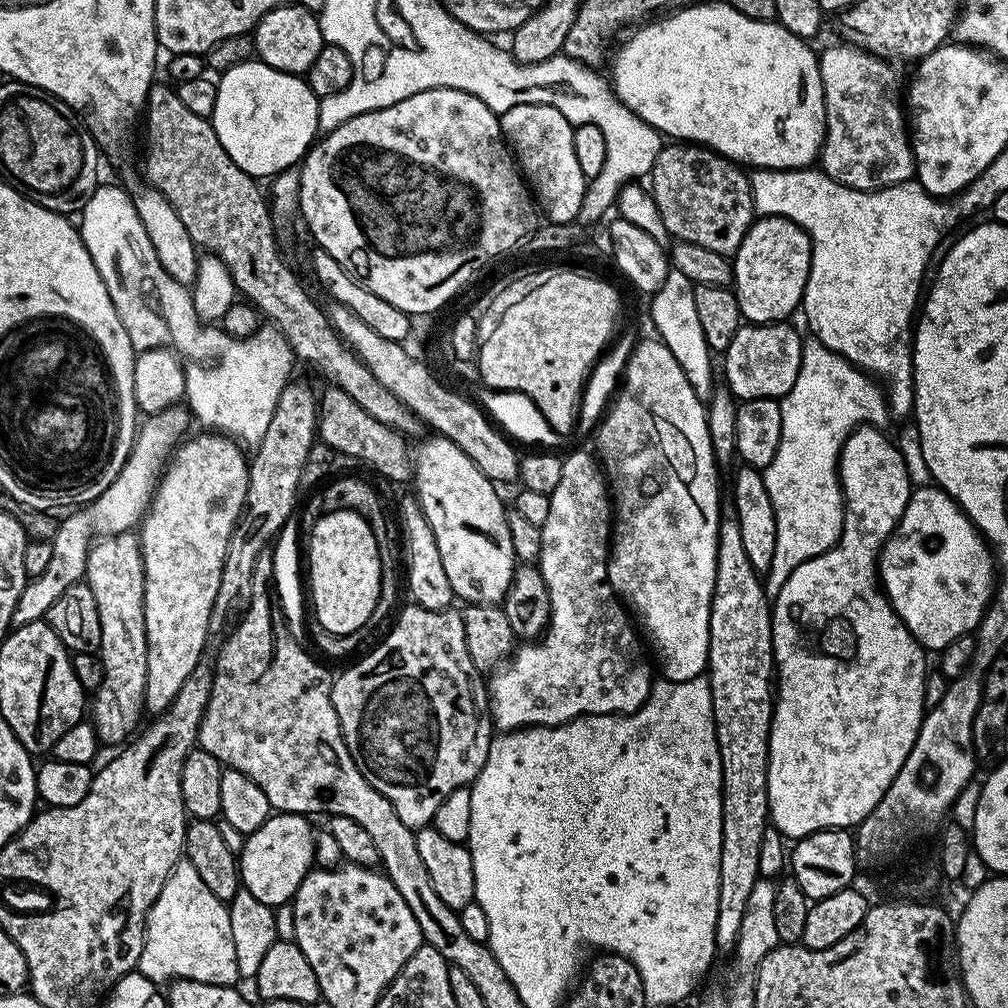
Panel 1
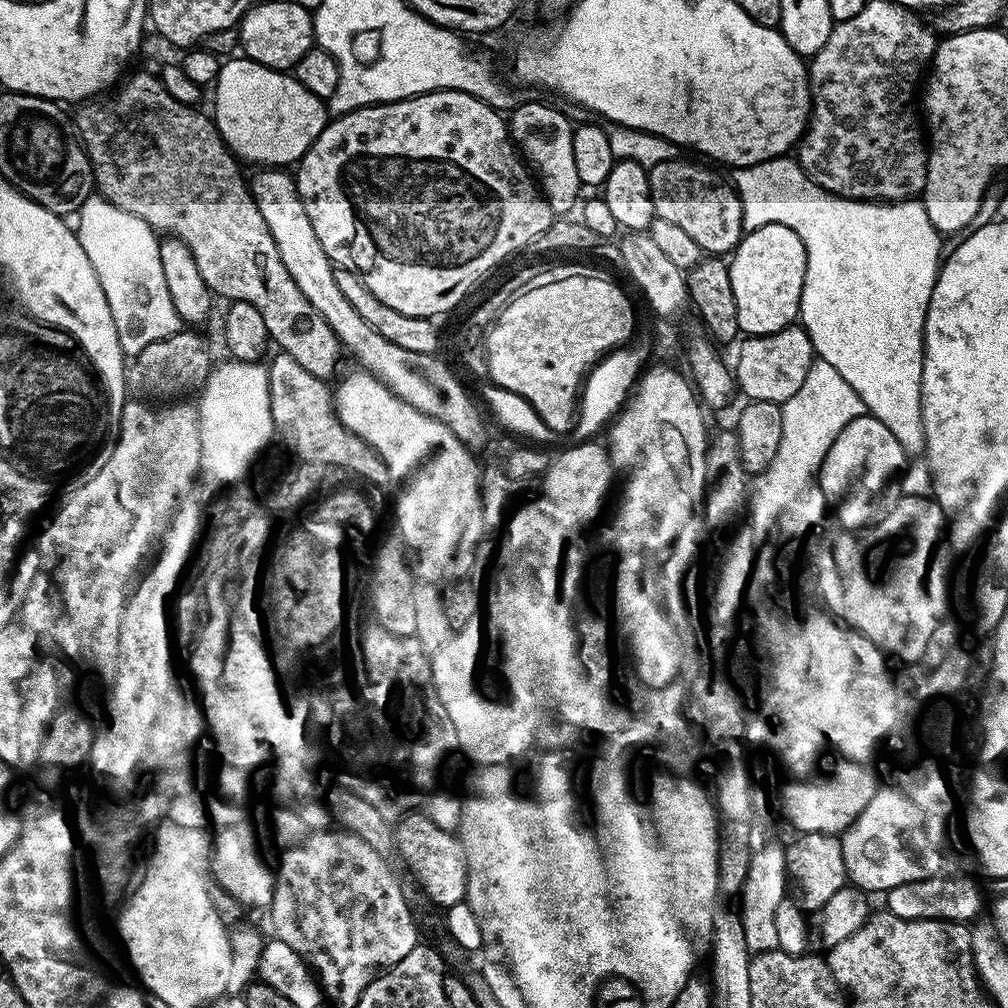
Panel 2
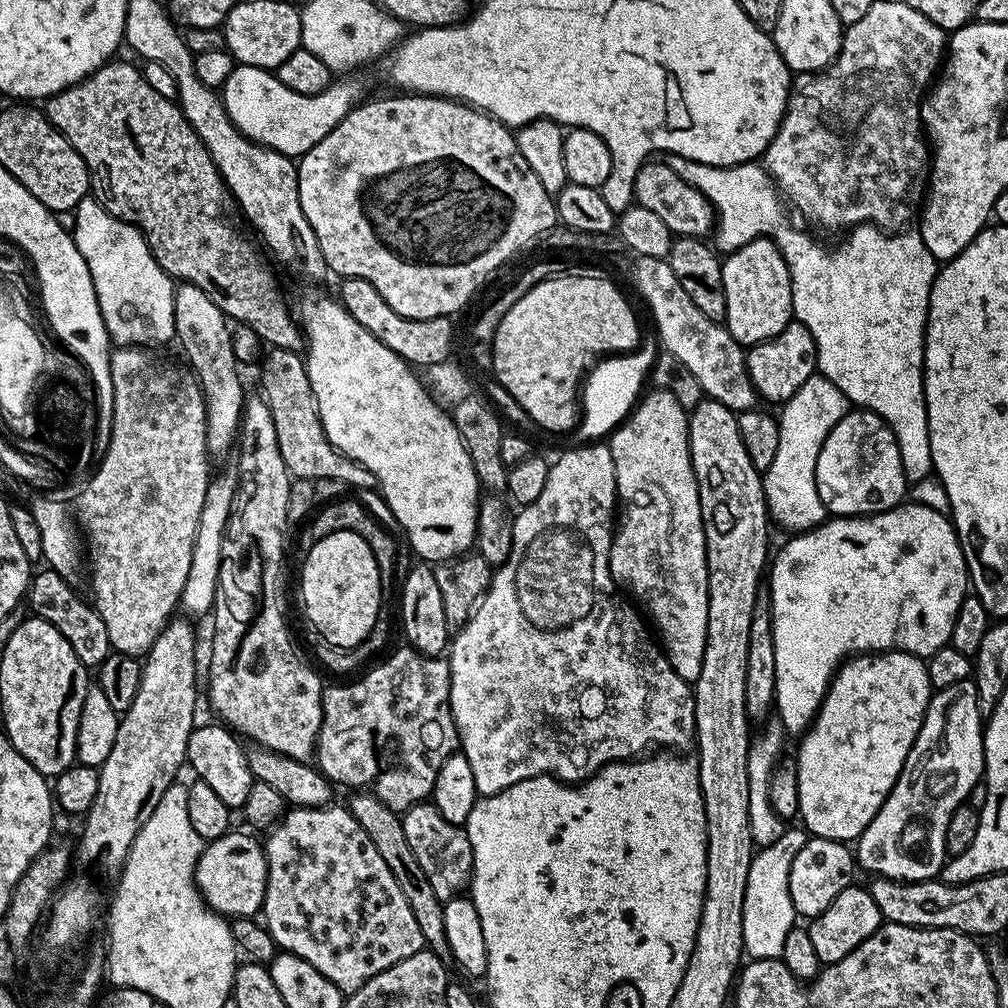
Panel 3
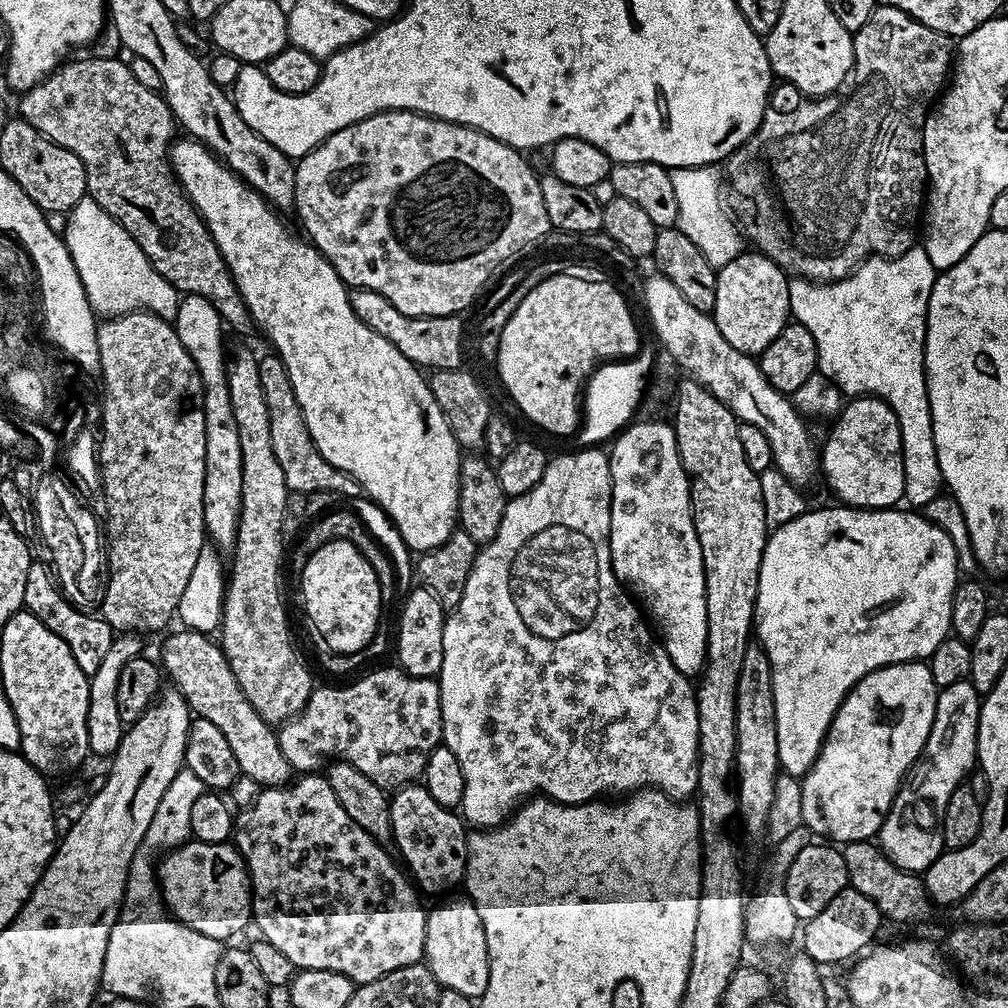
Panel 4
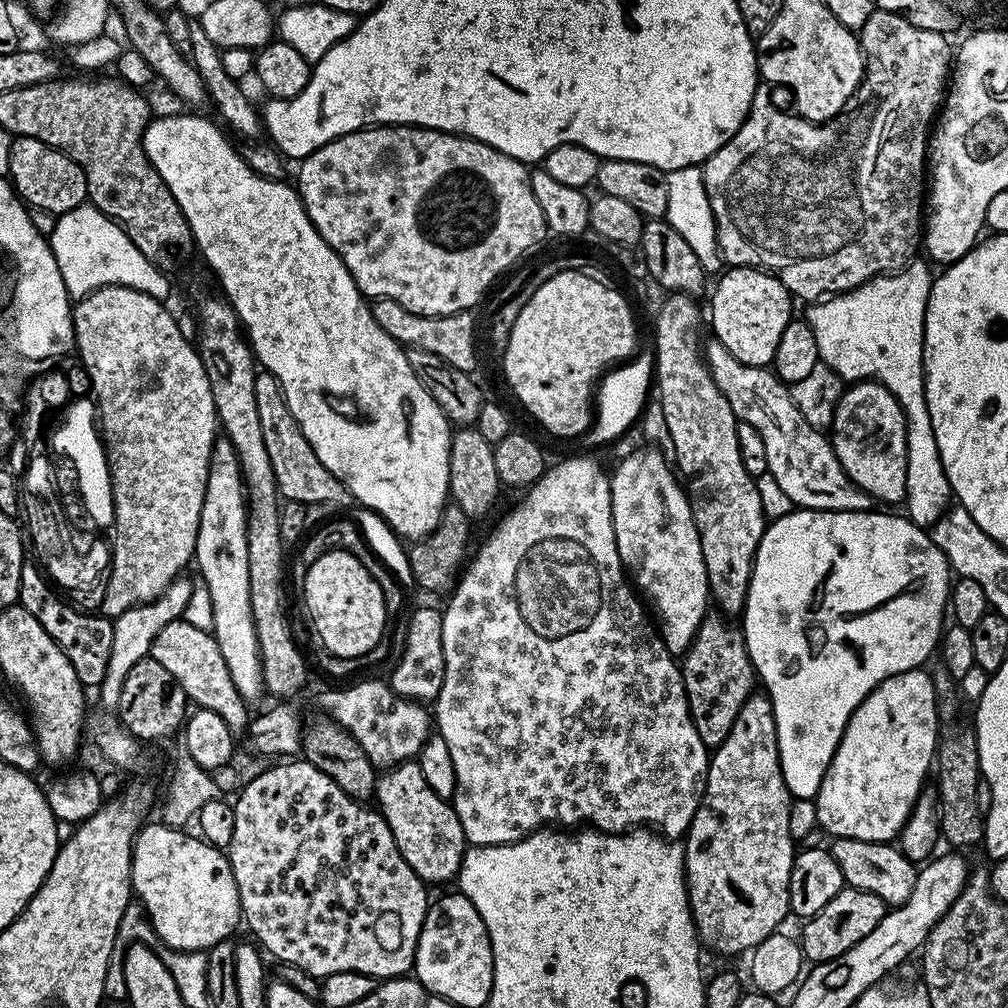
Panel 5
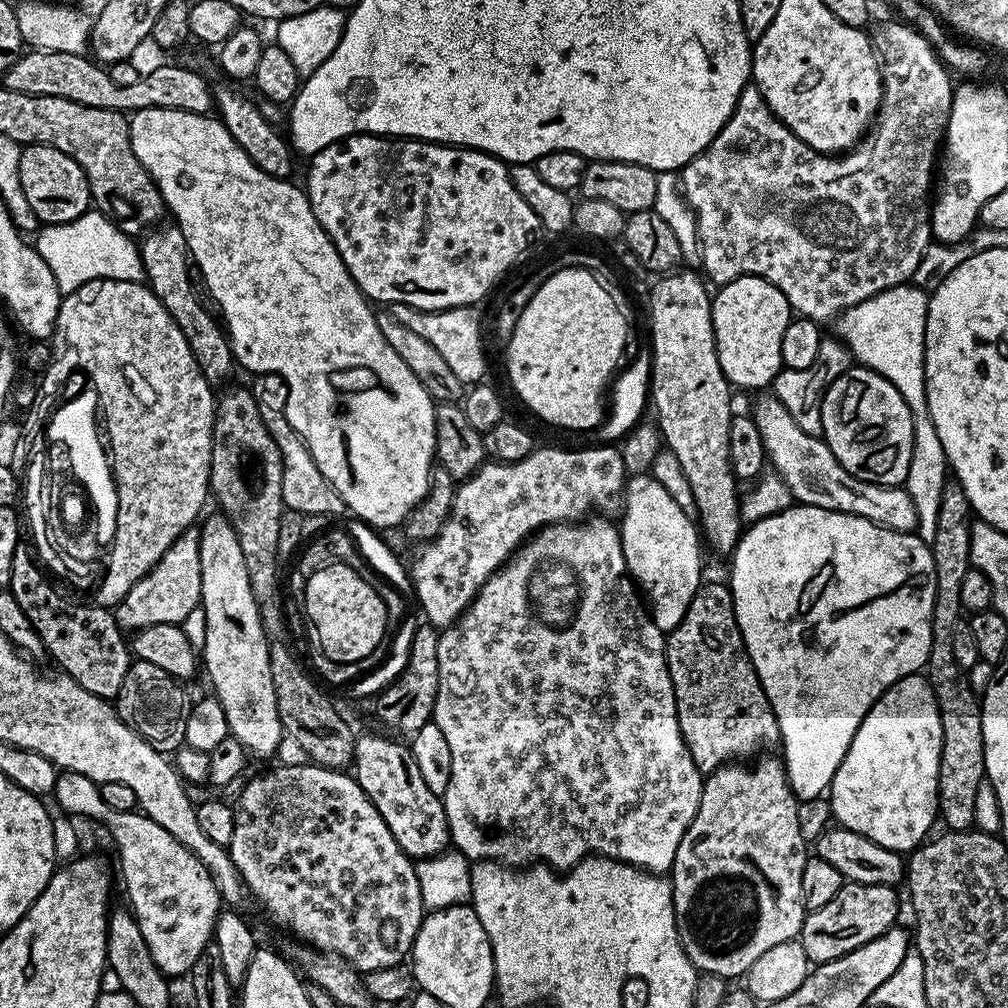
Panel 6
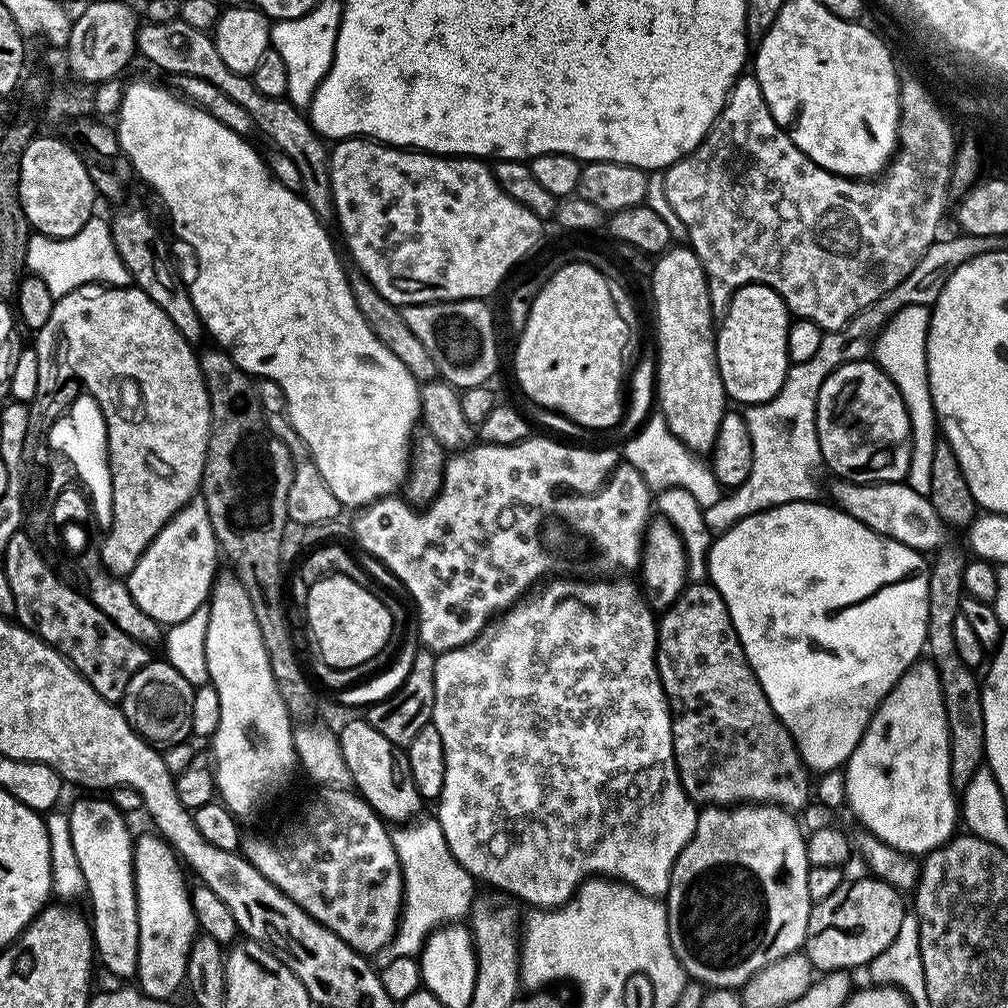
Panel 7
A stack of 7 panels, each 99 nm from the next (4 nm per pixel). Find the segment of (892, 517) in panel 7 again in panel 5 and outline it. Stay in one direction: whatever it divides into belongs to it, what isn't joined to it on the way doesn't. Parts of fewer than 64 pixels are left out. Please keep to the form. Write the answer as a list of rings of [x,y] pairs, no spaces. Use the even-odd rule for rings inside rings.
[[[712,338],[703,345],[702,351],[710,374],[722,390],[726,402],[730,402],[730,410],[734,410],[737,421],[754,426],[758,434],[762,434],[762,443],[766,445],[767,475],[772,476],[774,483],[780,487],[780,492],[788,500],[793,500],[797,509],[811,508],[813,512],[867,512],[873,507],[874,501],[867,492],[860,489],[844,472],[844,467],[838,462],[836,452],[832,448],[831,439],[821,429],[810,426],[806,418],[798,410],[792,400],[789,385],[785,384],[775,371],[768,368],[746,366],[726,350],[720,341]]]

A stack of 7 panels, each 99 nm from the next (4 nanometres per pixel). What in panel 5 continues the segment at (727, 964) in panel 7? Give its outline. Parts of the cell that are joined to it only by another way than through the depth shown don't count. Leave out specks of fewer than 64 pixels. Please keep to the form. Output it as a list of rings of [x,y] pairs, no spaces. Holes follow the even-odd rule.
[[[753,691],[746,702],[742,702],[742,710],[738,710],[730,734],[726,734],[724,741],[711,753],[702,802],[683,841],[688,905],[696,924],[696,935],[705,949],[713,948],[724,956],[747,953],[777,931],[784,919],[789,919],[790,870],[798,851],[790,834],[793,801],[782,778],[772,699],[763,691]]]

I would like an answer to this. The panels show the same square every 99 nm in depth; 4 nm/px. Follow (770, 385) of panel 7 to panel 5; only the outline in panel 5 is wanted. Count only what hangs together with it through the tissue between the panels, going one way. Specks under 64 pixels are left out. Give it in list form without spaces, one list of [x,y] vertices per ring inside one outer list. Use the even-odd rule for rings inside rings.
[[[729,267],[727,271],[719,277],[721,280],[712,292],[711,335],[719,340],[722,346],[726,346],[726,350],[730,350],[730,354],[734,354],[738,362],[755,368],[768,368],[774,358],[774,350],[778,350],[778,338],[782,338],[782,330],[786,330],[789,320],[793,319],[794,297],[786,290],[783,282],[767,270]]]

